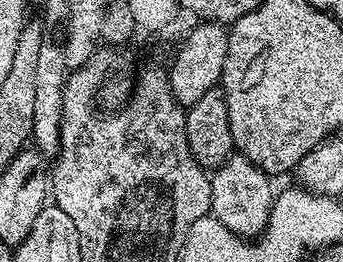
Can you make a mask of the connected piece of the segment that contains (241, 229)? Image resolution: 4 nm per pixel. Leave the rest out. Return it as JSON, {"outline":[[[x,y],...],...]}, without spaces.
{"outline":[[[235,152],[225,160],[225,164],[214,167],[210,175],[211,180],[211,214],[229,232],[248,240],[258,239],[266,230],[271,216],[271,203],[275,201],[277,194],[271,191],[272,179],[253,160],[249,160],[244,154]]]}

